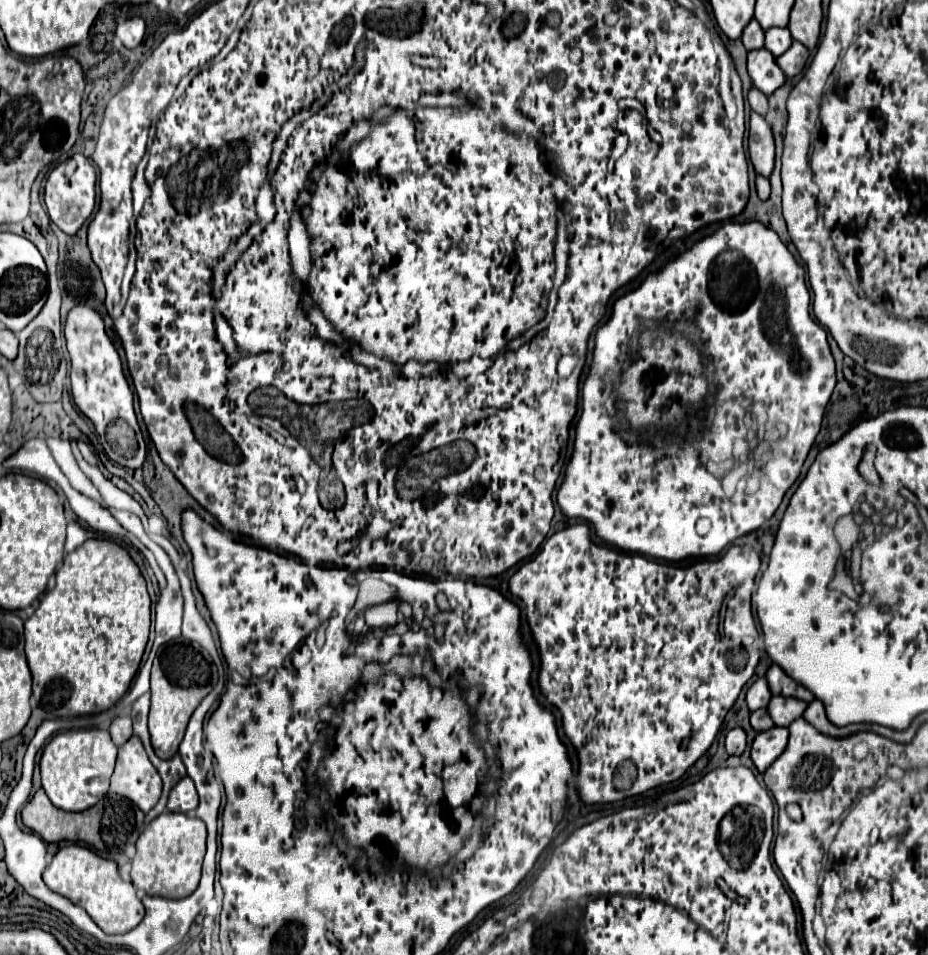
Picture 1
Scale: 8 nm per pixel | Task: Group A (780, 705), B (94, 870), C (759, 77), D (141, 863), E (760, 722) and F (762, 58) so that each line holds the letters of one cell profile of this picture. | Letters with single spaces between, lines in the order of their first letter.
A
B
C F
D
E

